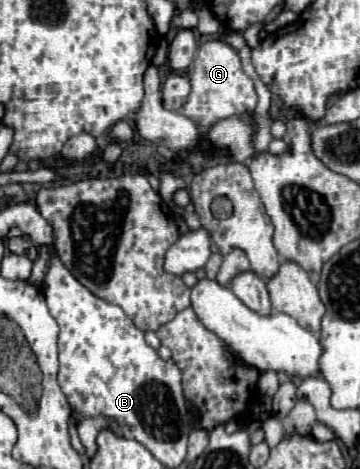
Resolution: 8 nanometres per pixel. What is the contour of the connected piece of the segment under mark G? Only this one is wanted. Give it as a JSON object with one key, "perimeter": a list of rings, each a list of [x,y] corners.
{"perimeter":[[[219,39],[199,45],[197,55],[189,69],[189,77],[191,77],[191,93],[185,105],[179,109],[179,113],[193,119],[193,123],[197,123],[203,131],[207,131],[209,127],[227,117],[245,113],[253,115],[257,105],[257,91],[251,77],[247,77],[245,71],[241,69],[241,59],[231,45]]]}

